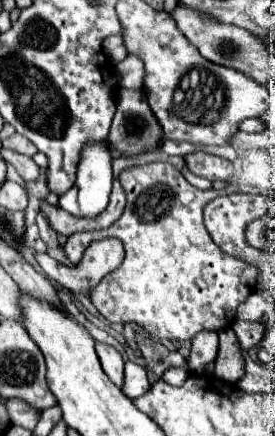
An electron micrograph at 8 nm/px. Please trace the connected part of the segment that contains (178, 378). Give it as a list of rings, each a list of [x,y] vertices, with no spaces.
[[[172,367],[172,369],[168,369],[166,373],[162,373],[162,377],[160,377],[160,379],[162,379],[164,383],[168,383],[168,385],[180,387],[180,385],[184,385],[186,377],[188,377],[188,373],[186,373],[184,369],[176,369],[176,367]]]

